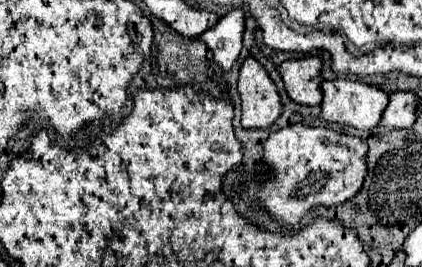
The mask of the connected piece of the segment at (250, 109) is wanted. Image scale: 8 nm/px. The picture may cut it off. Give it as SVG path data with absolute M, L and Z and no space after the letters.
M248 57L242 63L238 91L242 97L244 129L266 129L282 115L278 89L258 59Z

